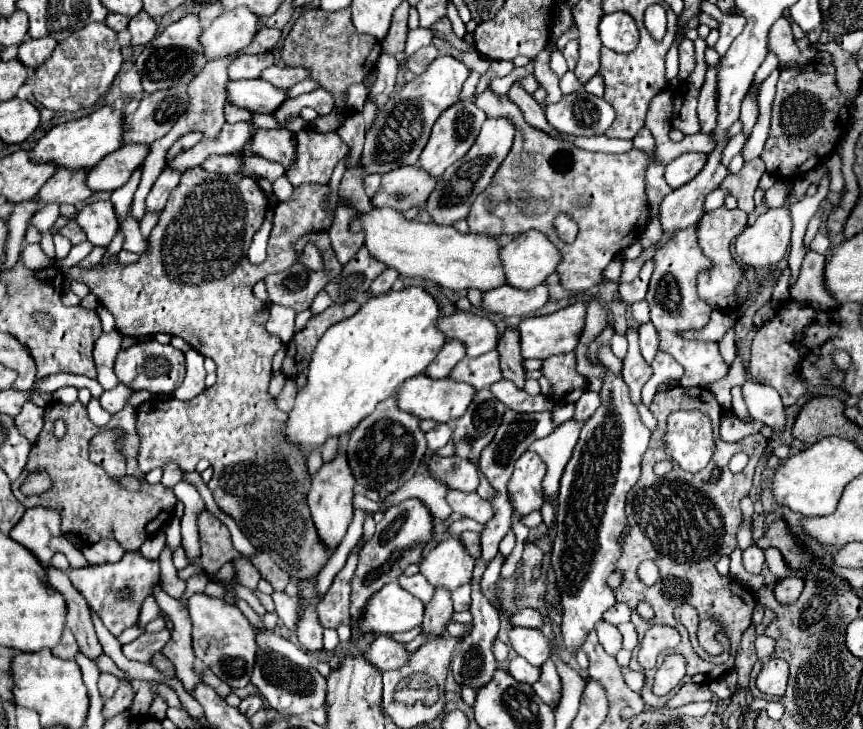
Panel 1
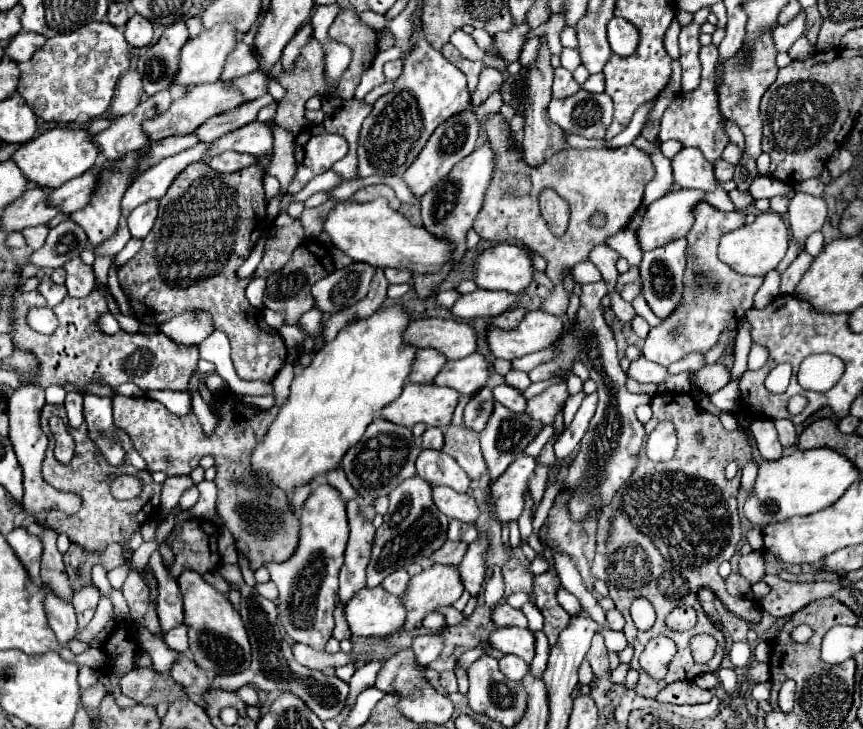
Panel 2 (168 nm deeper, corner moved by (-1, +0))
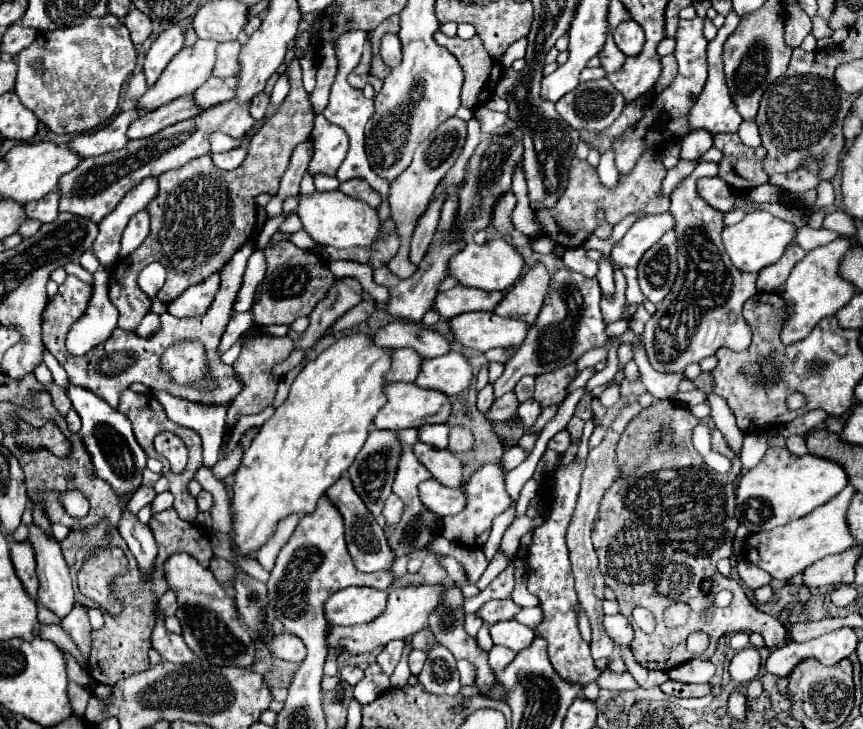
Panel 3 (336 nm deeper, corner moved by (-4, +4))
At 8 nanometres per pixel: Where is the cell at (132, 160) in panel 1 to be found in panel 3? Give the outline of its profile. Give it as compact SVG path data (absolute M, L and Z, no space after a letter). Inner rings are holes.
M51 192L43 200L35 200L31 204L25 204L23 210L29 220L39 220L41 224L45 224L45 222L51 222L57 218L57 214L59 214L57 204L59 204L59 194Z

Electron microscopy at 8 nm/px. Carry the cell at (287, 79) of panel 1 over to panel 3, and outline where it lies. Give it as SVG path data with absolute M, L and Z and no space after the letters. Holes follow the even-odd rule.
M211 76L211 80L207 80L207 84L201 84L193 92L193 102L199 104L199 108L209 108L223 100L229 100L231 96L235 96L235 78Z

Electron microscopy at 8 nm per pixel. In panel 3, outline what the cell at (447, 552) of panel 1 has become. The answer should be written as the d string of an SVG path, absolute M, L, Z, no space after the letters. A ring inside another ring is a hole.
M439 584L439 586L409 586L409 588L393 590L387 596L387 608L375 620L371 620L367 624L343 626L343 628L331 626L327 630L327 646L329 646L329 650L339 648L341 652L347 652L347 654L365 654L365 652L373 652L375 648L389 644L395 638L401 638L401 640L411 638L419 630L427 628L427 616L431 614L431 610L437 608L439 600L443 600L443 596L441 596L443 592L445 592L443 584Z

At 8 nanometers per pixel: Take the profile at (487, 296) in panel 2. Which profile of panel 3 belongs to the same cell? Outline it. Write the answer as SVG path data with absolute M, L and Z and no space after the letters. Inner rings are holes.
M455 286L451 290L437 292L431 308L439 312L441 318L453 318L457 314L473 312L473 310L493 310L501 298L503 292L487 292L477 288Z

